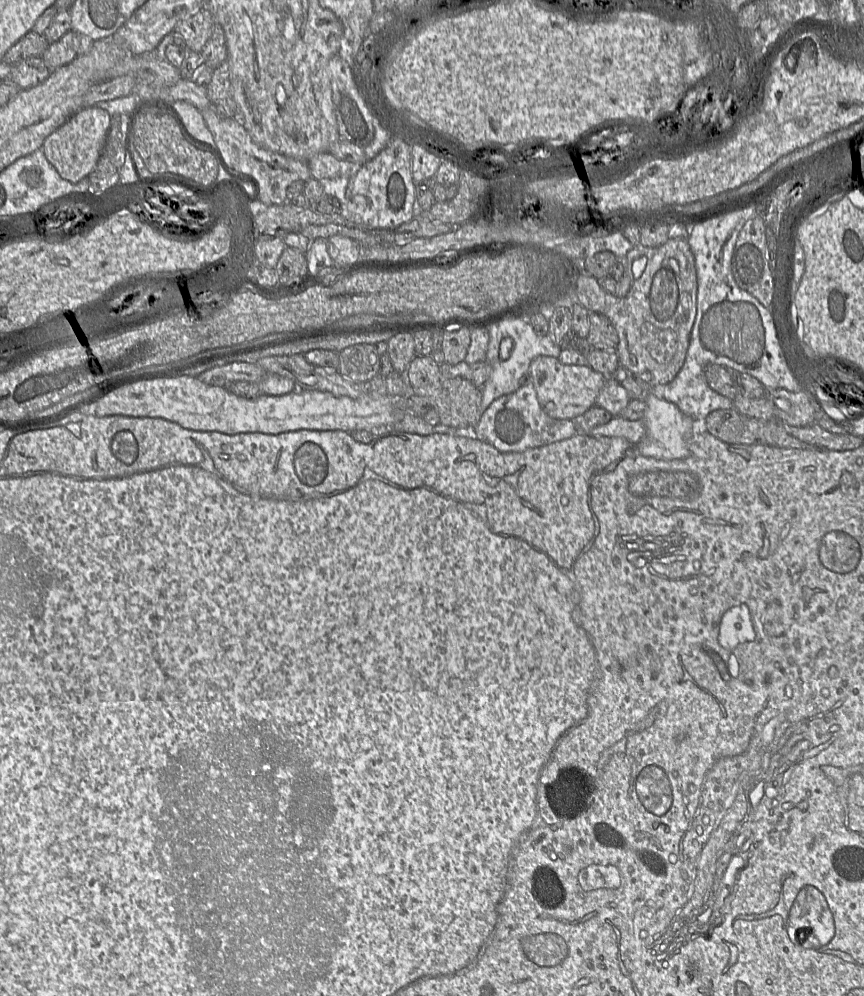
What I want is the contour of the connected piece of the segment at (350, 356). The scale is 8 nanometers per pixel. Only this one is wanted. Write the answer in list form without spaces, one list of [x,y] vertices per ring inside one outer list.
[[[357,344],[339,353],[338,372],[353,382],[365,382],[379,373],[380,355],[375,345]]]

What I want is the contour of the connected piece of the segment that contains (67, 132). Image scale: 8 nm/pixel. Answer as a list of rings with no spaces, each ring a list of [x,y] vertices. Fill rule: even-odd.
[[[81,108],[44,140],[41,149],[63,179],[77,183],[92,172],[105,145],[110,118],[104,109]]]

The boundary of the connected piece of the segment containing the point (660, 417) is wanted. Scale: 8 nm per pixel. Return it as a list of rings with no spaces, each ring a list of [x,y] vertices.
[[[655,393],[645,399],[646,412],[643,418],[646,435],[636,446],[640,454],[659,460],[684,459],[689,455],[689,439],[703,429],[703,423],[697,422],[690,416],[683,414],[679,408]]]

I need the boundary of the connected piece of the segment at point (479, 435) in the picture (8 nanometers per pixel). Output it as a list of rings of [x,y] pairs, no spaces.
[[[528,379],[515,392],[494,400],[475,426],[476,438],[500,452],[523,452],[565,440],[578,433],[577,423],[568,419],[554,419],[541,408],[533,383]]]

